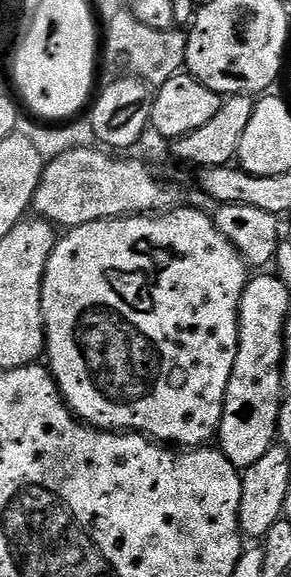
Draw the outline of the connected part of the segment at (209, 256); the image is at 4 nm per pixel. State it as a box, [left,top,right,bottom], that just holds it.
[41,205,251,449]

